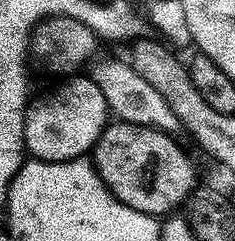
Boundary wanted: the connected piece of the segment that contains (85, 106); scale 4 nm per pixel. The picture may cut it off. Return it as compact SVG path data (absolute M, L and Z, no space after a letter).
M78 76L67 86L62 86L47 102L31 109L26 116L26 149L39 162L75 162L78 158L86 158L97 147L102 133L111 125L110 105L104 100L104 92L89 77Z

